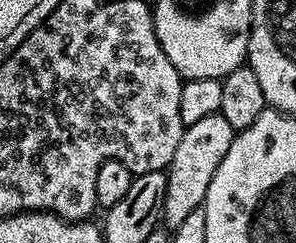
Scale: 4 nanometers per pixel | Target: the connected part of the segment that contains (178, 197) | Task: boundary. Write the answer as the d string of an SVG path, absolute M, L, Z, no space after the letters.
M220 113L204 116L202 120L197 120L197 124L183 127L181 140L177 140L177 152L166 168L167 183L161 215L164 227L180 226L186 217L202 207L209 192L209 183L213 181L217 168L221 168L221 160L225 160L225 152L229 152L229 144L233 144L236 133L229 120L225 120L225 116Z

